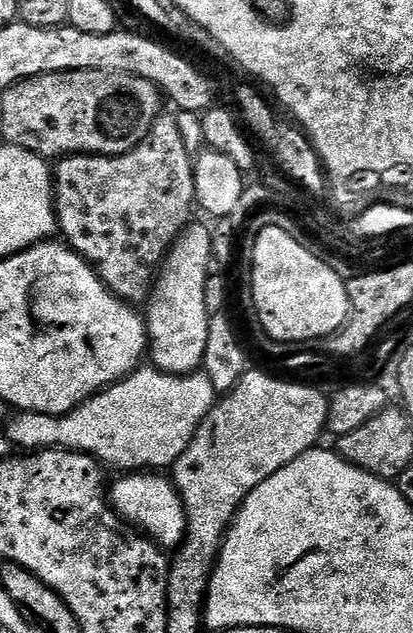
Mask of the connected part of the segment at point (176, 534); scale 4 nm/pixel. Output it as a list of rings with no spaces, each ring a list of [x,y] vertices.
[[[135,471],[123,475],[116,485],[109,489],[109,500],[116,513],[132,526],[145,531],[146,536],[160,546],[177,547],[183,542],[187,531],[187,516],[183,510],[183,501],[175,490],[174,484],[155,471]]]

